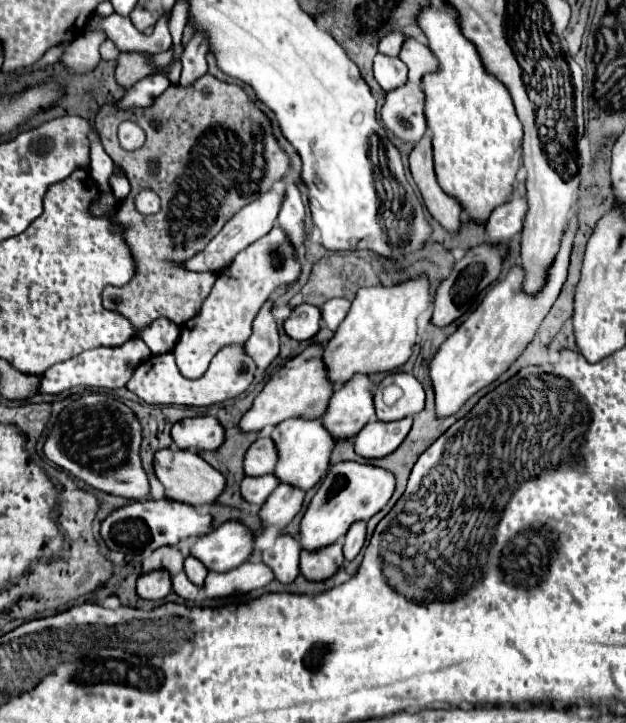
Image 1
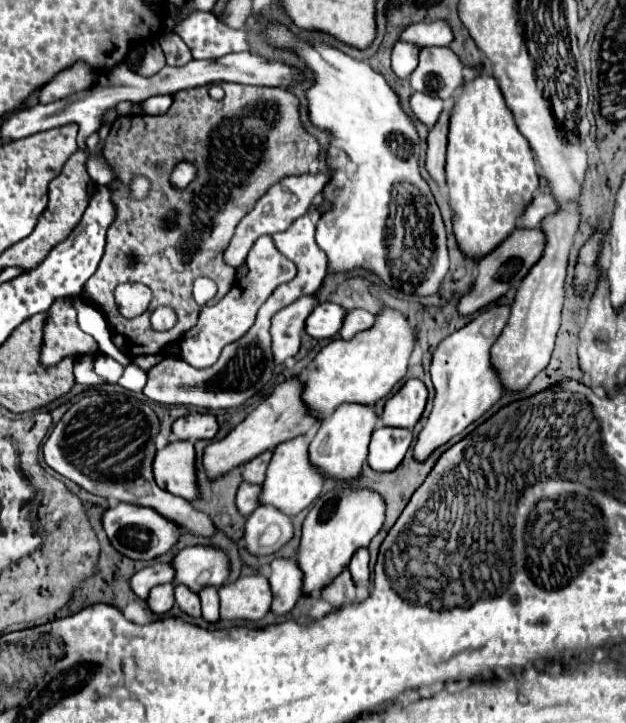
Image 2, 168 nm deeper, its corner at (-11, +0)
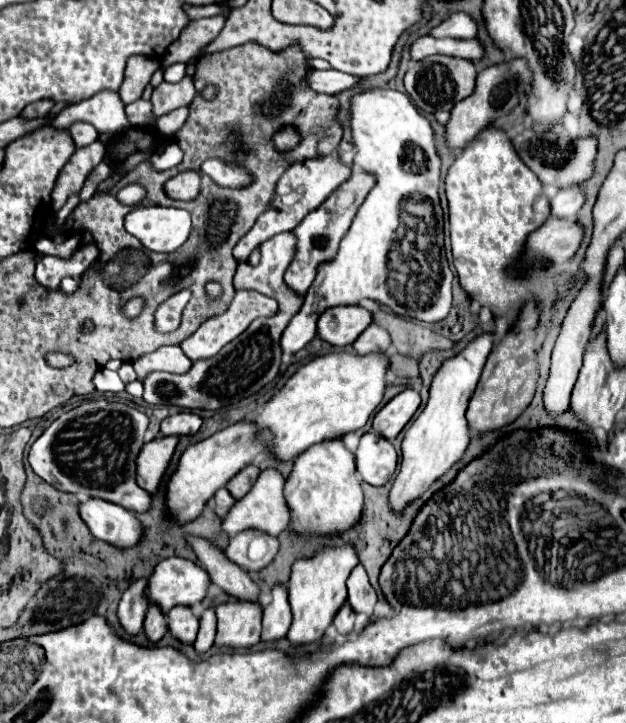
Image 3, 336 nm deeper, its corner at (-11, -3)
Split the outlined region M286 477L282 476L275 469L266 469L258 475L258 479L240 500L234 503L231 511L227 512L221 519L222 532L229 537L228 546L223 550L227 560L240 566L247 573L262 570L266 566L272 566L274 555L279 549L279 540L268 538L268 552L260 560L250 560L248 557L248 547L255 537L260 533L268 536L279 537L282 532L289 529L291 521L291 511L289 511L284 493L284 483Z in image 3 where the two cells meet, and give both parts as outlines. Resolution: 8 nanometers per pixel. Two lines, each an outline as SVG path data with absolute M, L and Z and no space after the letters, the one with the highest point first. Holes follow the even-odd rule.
M266 469L258 475L258 479L240 500L234 503L231 511L227 512L221 519L222 532L228 537L236 536L245 530L256 529L268 536L279 537L282 532L289 529L291 511L289 511L284 493L286 477L275 469Z
M250 529L240 532L236 536L229 537L228 546L223 550L226 559L240 566L247 573L262 570L266 566L272 566L274 555L279 549L279 540L276 540L276 538L268 538L266 540L268 542L268 552L264 554L264 558L250 560L248 557L248 547L259 534L259 530Z

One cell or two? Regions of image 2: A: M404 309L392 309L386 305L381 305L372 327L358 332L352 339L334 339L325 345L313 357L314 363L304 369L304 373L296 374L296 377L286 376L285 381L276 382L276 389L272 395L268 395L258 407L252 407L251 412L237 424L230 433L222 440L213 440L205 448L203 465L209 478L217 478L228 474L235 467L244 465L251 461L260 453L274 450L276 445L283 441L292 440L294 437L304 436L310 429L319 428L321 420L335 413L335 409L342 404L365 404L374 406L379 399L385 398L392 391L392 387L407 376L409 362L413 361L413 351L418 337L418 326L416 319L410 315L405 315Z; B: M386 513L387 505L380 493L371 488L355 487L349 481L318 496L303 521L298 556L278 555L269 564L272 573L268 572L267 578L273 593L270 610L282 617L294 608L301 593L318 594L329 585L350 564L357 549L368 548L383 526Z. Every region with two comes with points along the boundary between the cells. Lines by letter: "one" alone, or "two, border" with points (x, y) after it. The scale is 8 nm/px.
A: two, border (299, 374), (301, 380), (300, 399), (304, 403), (305, 409), (320, 420)
B: two, border (296, 557), (302, 574), (303, 591)

